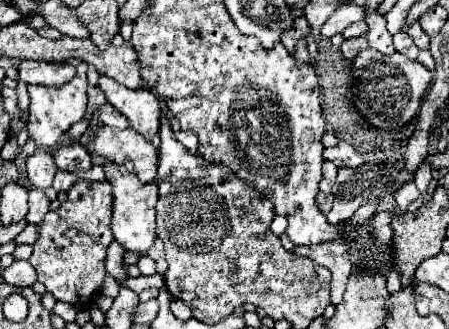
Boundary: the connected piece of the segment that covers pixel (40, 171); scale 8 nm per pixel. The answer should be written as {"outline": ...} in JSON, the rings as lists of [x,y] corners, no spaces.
{"outline":[[[37,150],[33,156],[27,158],[27,178],[35,188],[39,190],[49,188],[53,184],[55,172],[57,166],[53,162],[53,156],[47,150]]]}

